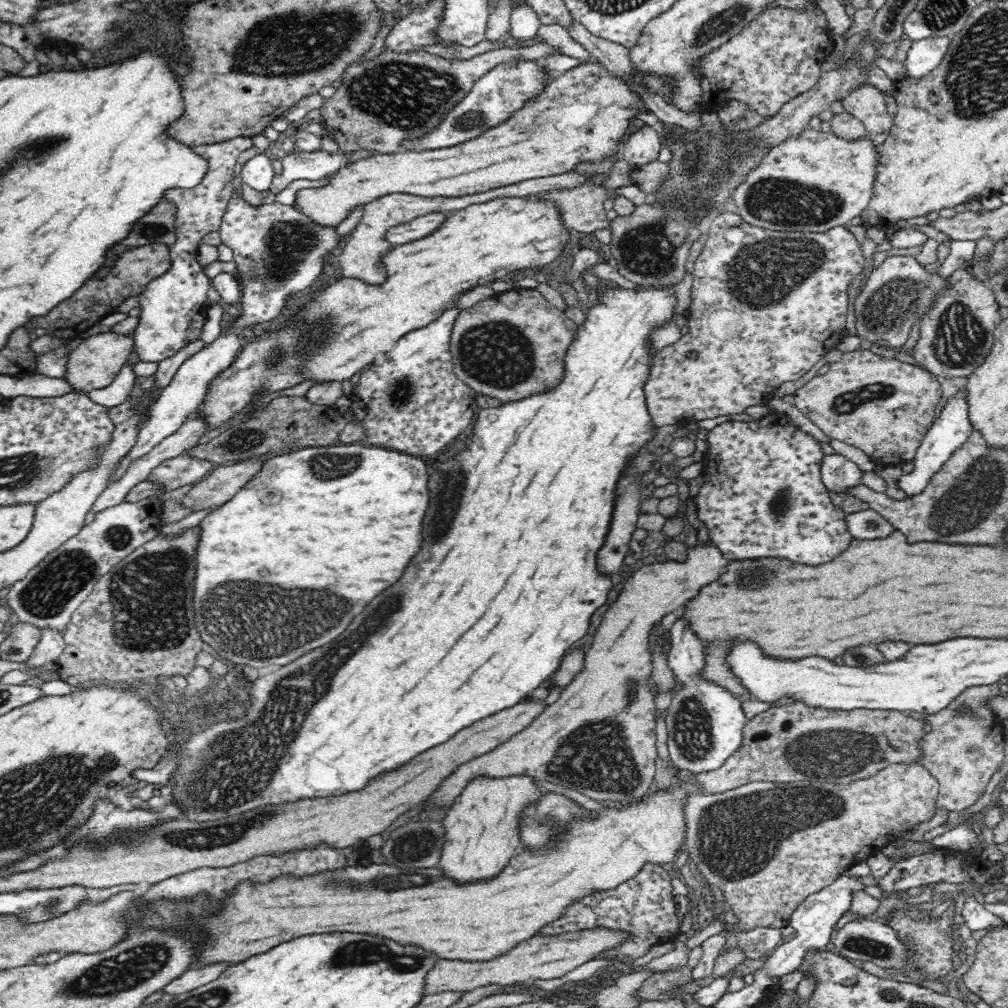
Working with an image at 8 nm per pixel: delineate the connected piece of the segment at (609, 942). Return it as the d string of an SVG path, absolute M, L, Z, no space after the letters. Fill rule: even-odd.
M606 927L581 930L580 932L565 932L557 935L536 935L528 940L518 942L512 950L506 954L484 962L468 962L463 960L438 959L438 962L428 970L425 976L426 986L424 994L436 994L439 992L462 991L470 992L479 986L487 984L501 984L512 986L529 984L537 978L551 979L560 978L574 970L576 966L592 960L597 955L620 942L628 940L626 931L614 931Z

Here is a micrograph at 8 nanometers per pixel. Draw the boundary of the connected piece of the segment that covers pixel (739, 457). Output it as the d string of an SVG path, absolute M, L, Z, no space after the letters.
M771 412L768 415L758 419L758 421L745 422L745 421L727 421L715 426L707 434L708 449L702 458L704 470L702 472L703 485L701 486L698 494L693 497L697 506L697 514L700 522L703 522L708 529L711 542L720 549L720 552L729 561L737 560L743 561L766 557L780 557L786 558L789 561L800 563L801 565L816 566L830 562L835 559L840 553L843 553L849 547L850 542L854 537L847 529L847 522L844 511L840 510L831 500L829 489L823 483L820 474L820 463L823 461L824 453L818 445L818 440L812 435L799 429L796 424L786 414Z

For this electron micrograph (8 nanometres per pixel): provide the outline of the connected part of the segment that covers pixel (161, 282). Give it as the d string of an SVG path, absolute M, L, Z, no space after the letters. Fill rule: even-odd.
M236 137L224 142L193 147L195 153L208 163L203 180L194 188L170 189L163 194L163 200L171 202L176 209L174 213L176 240L169 245L172 264L170 270L166 271L164 276L158 276L156 280L150 282L138 296L140 315L137 316L138 326L132 336L140 361L159 363L175 355L177 350L183 349L190 341L201 339L203 319L208 306L207 292L212 285L198 262L197 248L202 236L219 230L228 208L228 201L233 195L234 184L238 183L234 173L238 154L251 146L253 144L250 137Z

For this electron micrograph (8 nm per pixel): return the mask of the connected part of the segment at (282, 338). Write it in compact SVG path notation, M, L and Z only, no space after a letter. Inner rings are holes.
M539 195L514 196L514 198L494 198L488 202L472 204L453 211L441 225L428 236L392 247L383 254L384 269L388 272L386 284L373 286L356 278L338 278L334 284L328 284L320 294L302 305L292 316L286 328L274 332L264 332L251 343L246 344L234 362L216 377L209 386L202 406L196 412L203 416L207 428L214 430L226 425L234 414L240 413L254 400L256 392L278 392L294 388L306 380L343 381L356 372L372 364L380 353L387 353L400 337L412 330L425 328L434 322L445 310L455 307L460 297L477 286L484 286L506 279L506 275L515 270L543 267L556 260L564 246L570 240L569 228L563 225L557 206ZM324 322L328 325L328 334L323 343L307 358L302 357L302 324ZM281 354L281 359L276 359Z

